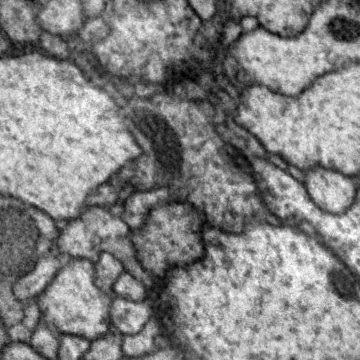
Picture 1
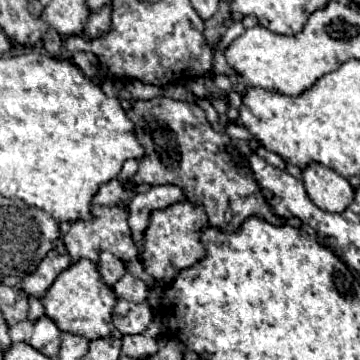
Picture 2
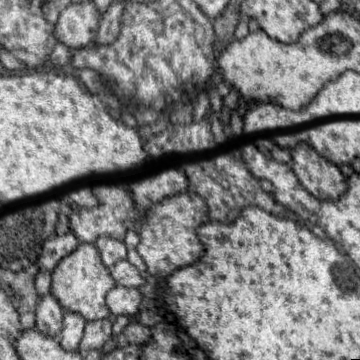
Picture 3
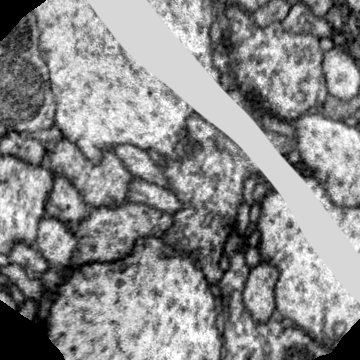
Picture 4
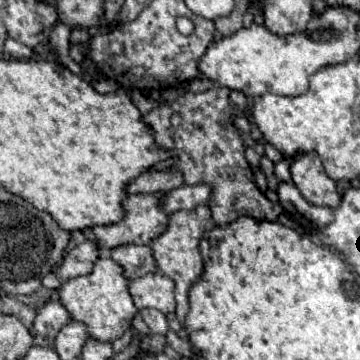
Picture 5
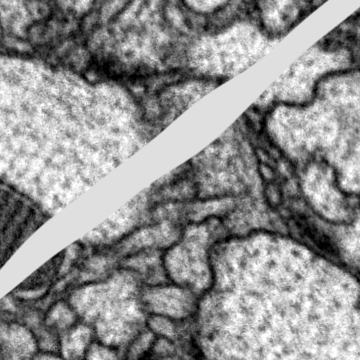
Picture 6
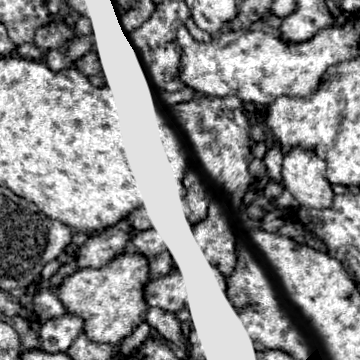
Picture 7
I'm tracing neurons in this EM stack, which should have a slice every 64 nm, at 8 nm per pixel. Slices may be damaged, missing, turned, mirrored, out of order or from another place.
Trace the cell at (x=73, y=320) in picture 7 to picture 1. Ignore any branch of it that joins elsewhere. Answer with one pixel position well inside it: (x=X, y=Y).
(x=70, y=348)

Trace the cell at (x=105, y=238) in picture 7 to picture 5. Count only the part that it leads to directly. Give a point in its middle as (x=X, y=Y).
(x=79, y=262)

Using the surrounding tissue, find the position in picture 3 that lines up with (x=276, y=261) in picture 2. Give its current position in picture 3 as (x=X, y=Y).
(x=277, y=255)

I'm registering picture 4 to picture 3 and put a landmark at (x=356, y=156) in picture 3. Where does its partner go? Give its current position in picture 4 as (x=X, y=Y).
(x=296, y=319)

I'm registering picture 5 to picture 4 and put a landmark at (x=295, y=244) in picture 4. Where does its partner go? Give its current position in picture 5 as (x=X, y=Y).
(x=303, y=121)

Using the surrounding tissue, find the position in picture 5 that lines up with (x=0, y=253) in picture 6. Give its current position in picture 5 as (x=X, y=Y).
(x=8, y=263)

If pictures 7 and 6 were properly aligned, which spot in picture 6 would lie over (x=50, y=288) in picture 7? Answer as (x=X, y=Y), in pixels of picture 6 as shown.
(x=66, y=297)

